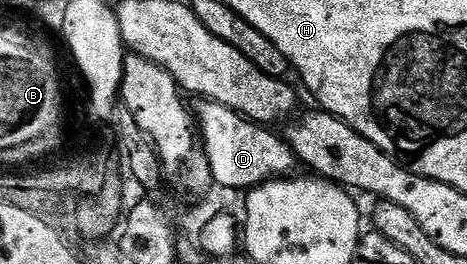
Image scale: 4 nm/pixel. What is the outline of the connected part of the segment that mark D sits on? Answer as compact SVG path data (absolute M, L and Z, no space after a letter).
M199 99L197 103L193 105L192 112L210 164L210 178L215 185L249 190L265 184L267 180L284 178L291 173L290 167L296 164L296 157L279 133L277 136L269 127L247 120L239 112L215 100Z

